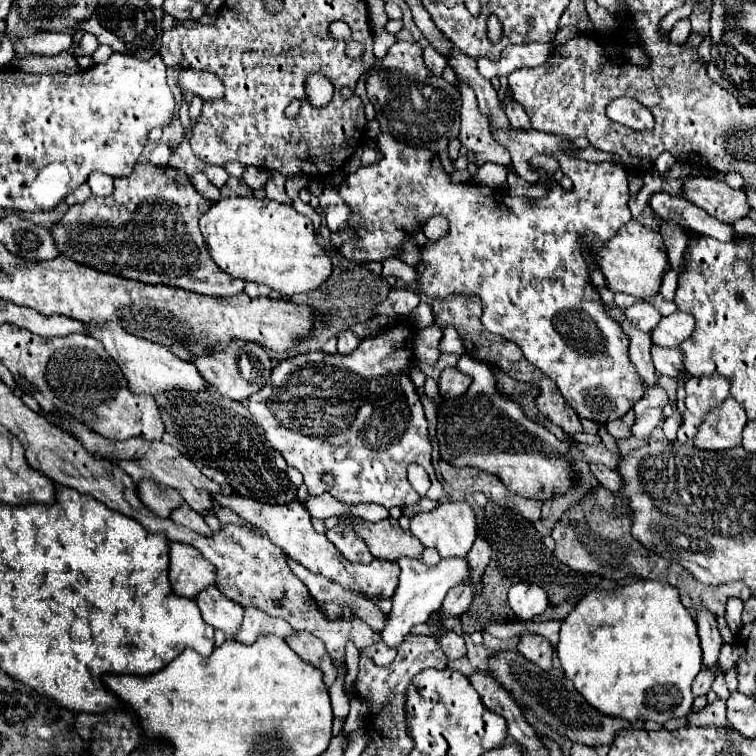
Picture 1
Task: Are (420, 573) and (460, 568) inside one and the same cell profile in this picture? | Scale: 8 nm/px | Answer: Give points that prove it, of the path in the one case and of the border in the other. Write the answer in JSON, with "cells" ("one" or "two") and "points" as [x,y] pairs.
{"cells":"one","points":[[440,577]]}

